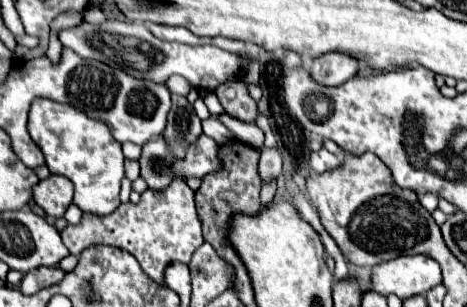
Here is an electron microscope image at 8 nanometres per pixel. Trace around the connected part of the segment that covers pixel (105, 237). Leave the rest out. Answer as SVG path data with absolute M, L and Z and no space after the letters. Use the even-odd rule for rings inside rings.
M179 177L173 179L173 185L161 193L147 189L141 193L139 203L121 203L111 215L99 217L93 213L83 213L81 223L67 225L61 231L65 247L79 255L91 245L117 245L129 251L141 265L143 273L153 279L157 285L165 285L165 269L173 263L189 263L193 251L203 243L201 221L195 211L193 191Z

